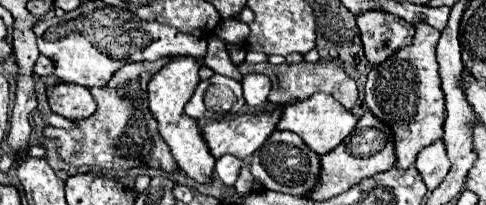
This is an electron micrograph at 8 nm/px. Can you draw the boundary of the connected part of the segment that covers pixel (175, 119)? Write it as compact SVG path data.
M175 56L173 62L167 64L167 68L161 68L151 78L151 82L147 86L147 98L149 98L149 110L159 124L159 132L161 132L163 140L167 142L167 146L171 148L171 154L173 154L175 162L179 164L179 168L189 178L193 178L197 184L211 184L215 160L201 136L197 122L193 118L189 118L183 110L199 84L199 74L197 74L199 66L201 66L201 62L191 56Z

